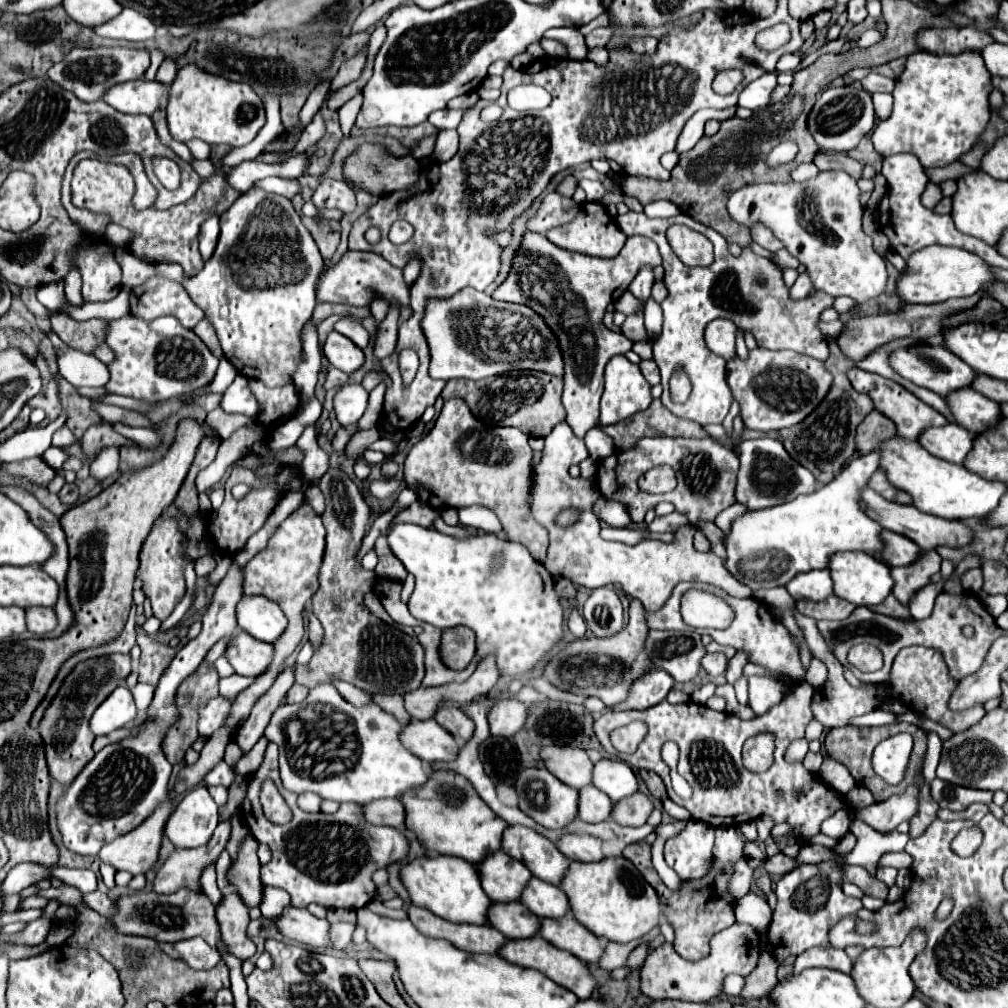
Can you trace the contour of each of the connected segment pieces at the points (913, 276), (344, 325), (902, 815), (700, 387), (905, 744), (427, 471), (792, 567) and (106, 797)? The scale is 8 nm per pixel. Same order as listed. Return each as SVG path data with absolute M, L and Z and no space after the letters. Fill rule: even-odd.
M930 245L916 251L906 263L908 269L900 275L896 283L898 295L906 303L940 303L952 297L970 297L976 291L980 291L986 283L996 281L990 265L984 259L958 247Z
M344 317L344 319L340 319L336 325L334 325L334 329L338 331L338 333L342 333L342 335L346 335L350 341L354 341L358 347L368 347L368 331L358 323L358 321L354 321L354 319L348 319L348 317Z
M916 777L914 783L910 783L904 793L892 795L890 799L882 801L882 803L874 803L870 807L858 809L856 817L862 819L864 823L868 823L872 829L876 829L880 833L890 833L902 821L908 821L916 815L918 793L920 793L920 781Z
M628 211L626 215L618 215L616 223L626 235L644 235L656 241L662 255L664 283L668 289L668 297L662 301L664 325L662 325L662 333L654 339L654 361L662 375L662 387L664 387L662 403L676 417L690 419L700 425L710 425L710 423L722 423L724 417L728 415L732 393L726 383L727 362L712 351L708 351L704 343L704 327L718 317L726 317L734 321L736 327L740 327L742 331L750 331L756 343L764 349L774 349L774 351L792 349L820 361L828 359L828 339L820 331L818 323L820 323L820 313L832 307L834 303L832 295L824 291L814 291L812 295L800 301L794 301L790 297L790 289L782 279L782 271L770 259L756 255L750 247L746 247L740 257L732 257L728 253L726 239L720 233L694 221L686 213L668 217L668 219L650 219L646 217L646 213ZM674 223L688 225L690 229L696 229L698 233L706 235L712 241L714 261L708 267L688 267L674 255L664 235L666 229ZM758 271L766 277L764 287L758 287L754 283L754 277L758 275ZM678 367L682 367L682 371L692 381L692 393L684 403L674 403L670 399L668 383Z
M898 733L894 737L884 739L874 749L874 757L872 757L874 771L882 779L886 779L886 783L898 785L902 781L902 777L904 777L910 747L912 747L912 739L906 733Z
M450 399L444 403L430 433L410 449L404 463L404 479L410 485L414 477L420 477L420 501L434 509L458 509L476 503L488 507L498 515L510 541L526 545L534 559L542 563L548 551L548 531L530 515L528 497L534 485L532 455L528 435L518 427L496 427L488 431L474 419L462 399Z
M880 449L852 459L834 481L818 487L810 495L798 495L796 499L770 509L748 511L736 519L732 531L726 535L726 567L730 567L730 573L750 589L768 589L786 585L798 573L828 569L828 557L840 551L864 551L880 557L886 549L886 541L880 535L884 527L870 519L860 507L860 495L878 467Z
M232 561L232 567L230 567L228 575L216 587L212 605L210 605L210 609L206 611L206 615L202 619L202 633L196 639L188 641L178 651L178 655L172 659L168 669L162 673L162 677L158 681L158 687L156 687L156 693L154 693L154 699L152 699L152 703L148 707L146 721L142 723L142 727L138 727L138 733L134 733L130 737L124 737L118 743L110 743L102 751L98 751L94 755L94 759L64 789L62 797L56 803L56 823L58 823L58 831L62 835L62 843L64 843L64 847L68 851L78 853L78 855L96 855L104 843L110 843L112 839L116 839L120 835L126 835L128 831L132 831L138 825L142 825L142 821L146 821L154 813L154 809L168 799L168 793L170 793L168 781L170 781L172 765L168 763L168 759L166 759L166 755L162 751L162 741L166 737L166 731L172 725L176 725L178 719L180 719L180 709L178 709L178 701L176 701L178 699L176 697L178 695L178 687L188 675L194 673L194 669L202 663L202 659L206 657L206 653L212 649L212 645L218 639L222 639L224 635L232 635L236 631L236 605L242 599L242 587L240 585L242 585L242 569L234 567L234 561Z

